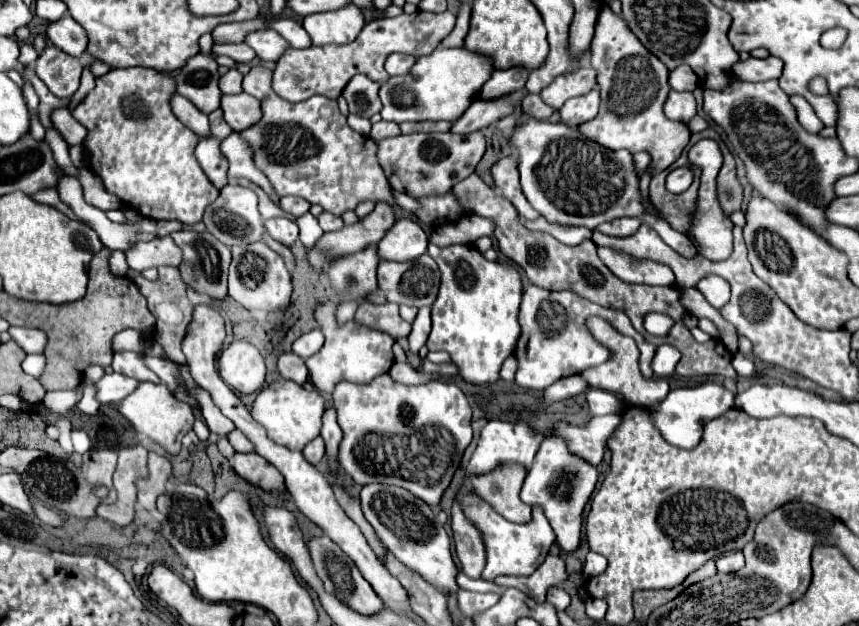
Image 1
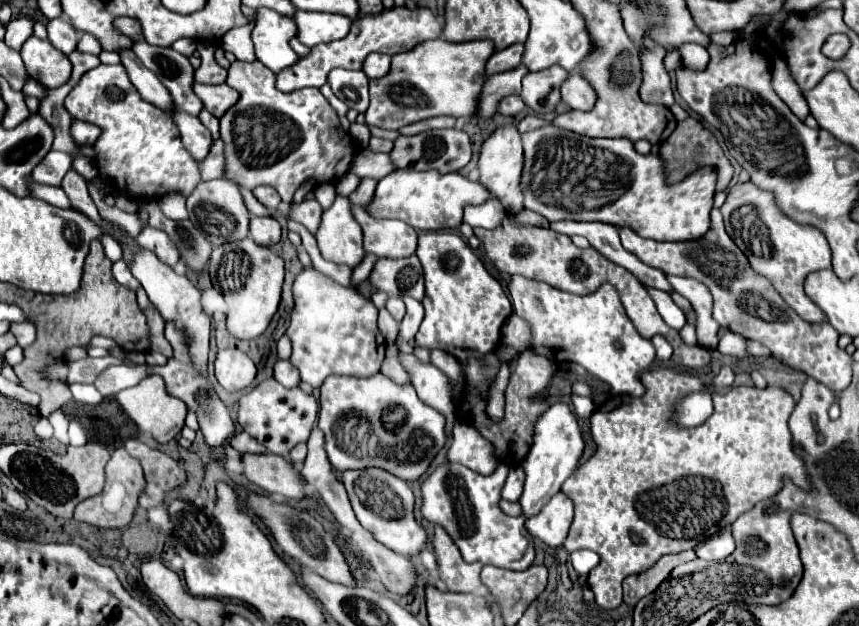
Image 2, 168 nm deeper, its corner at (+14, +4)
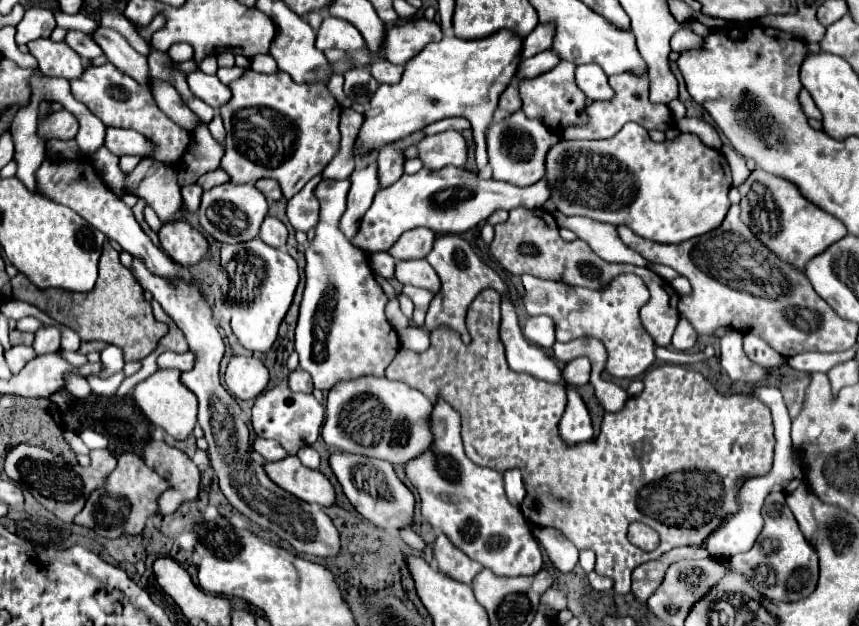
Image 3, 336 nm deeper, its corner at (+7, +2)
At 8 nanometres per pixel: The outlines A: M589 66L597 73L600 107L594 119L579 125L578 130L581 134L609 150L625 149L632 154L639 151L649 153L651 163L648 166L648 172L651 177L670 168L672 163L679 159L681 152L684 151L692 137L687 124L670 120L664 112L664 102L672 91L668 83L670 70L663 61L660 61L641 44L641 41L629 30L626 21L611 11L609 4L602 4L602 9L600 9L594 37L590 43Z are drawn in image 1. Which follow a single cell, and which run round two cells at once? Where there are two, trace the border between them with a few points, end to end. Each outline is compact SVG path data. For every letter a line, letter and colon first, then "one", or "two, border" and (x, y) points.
A: one

